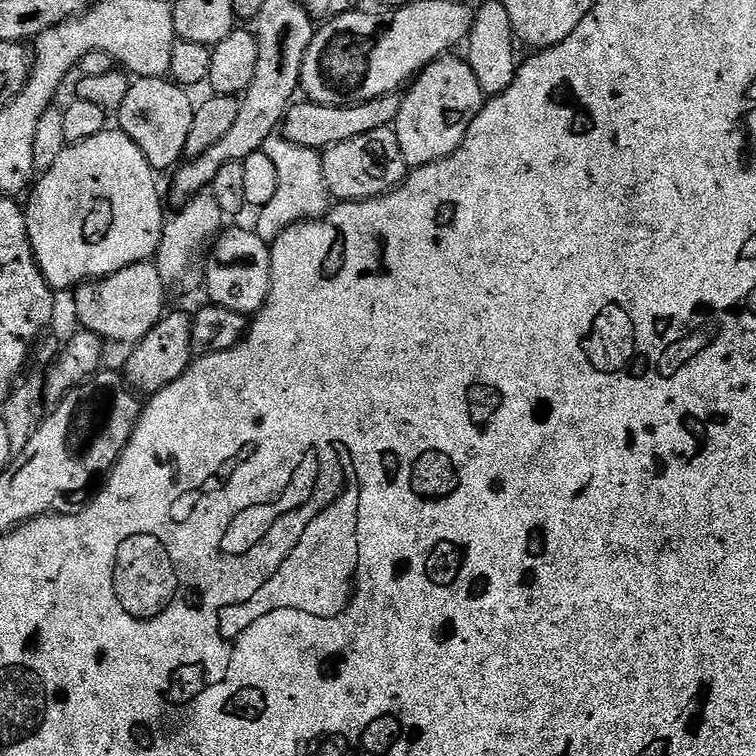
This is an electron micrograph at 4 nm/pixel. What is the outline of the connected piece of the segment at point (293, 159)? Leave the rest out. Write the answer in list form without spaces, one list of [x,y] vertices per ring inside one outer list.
[[[283,138],[273,139],[270,148],[274,166],[278,166],[280,189],[278,194],[274,194],[274,202],[270,202],[262,210],[262,216],[268,219],[268,224],[255,225],[254,231],[261,239],[275,242],[285,228],[327,216],[330,211],[330,197],[324,181],[324,161],[317,149],[303,148]]]

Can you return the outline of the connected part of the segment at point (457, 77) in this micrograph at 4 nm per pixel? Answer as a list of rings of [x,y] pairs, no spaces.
[[[456,54],[442,56],[426,65],[407,92],[408,97],[403,97],[394,131],[404,163],[412,170],[437,164],[439,160],[455,155],[463,147],[476,116],[486,103],[478,78],[474,78],[474,70],[467,59],[460,57],[459,60]]]

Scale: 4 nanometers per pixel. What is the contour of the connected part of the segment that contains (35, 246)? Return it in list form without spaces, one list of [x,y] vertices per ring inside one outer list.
[[[105,130],[92,139],[83,140],[81,144],[65,147],[58,162],[54,162],[54,166],[50,166],[35,181],[26,203],[28,233],[36,264],[52,289],[57,293],[67,288],[76,290],[155,257],[166,223],[164,204],[156,189],[156,176],[142,150],[138,150],[132,139],[119,130]]]

